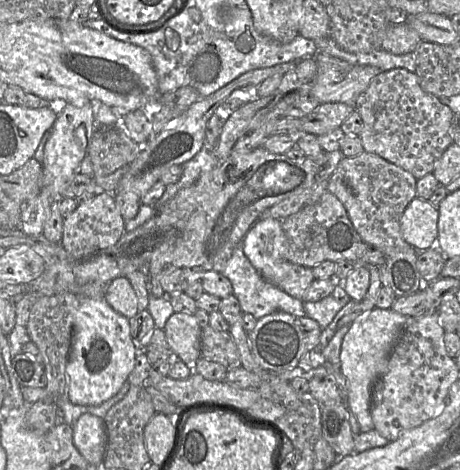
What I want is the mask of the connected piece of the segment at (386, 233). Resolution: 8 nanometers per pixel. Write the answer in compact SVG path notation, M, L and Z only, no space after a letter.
M363 152L355 157L343 157L328 182L328 191L344 205L348 216L363 242L377 247L385 256L385 263L380 266L382 286L389 287L397 297L412 296L421 291L425 282L417 267L417 250L409 245L401 235L400 219L410 202L417 197L417 179L403 168L388 162L375 153Z

